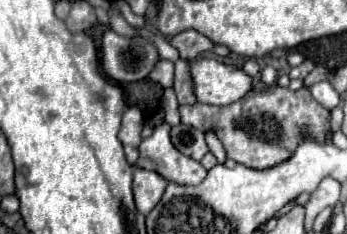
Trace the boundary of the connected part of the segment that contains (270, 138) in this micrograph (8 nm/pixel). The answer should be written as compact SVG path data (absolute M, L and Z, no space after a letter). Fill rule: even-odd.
M281 86L251 90L249 94L245 94L245 98L233 102L231 106L211 106L199 102L193 106L179 106L179 114L183 124L189 124L201 132L213 130L223 142L227 158L253 168L269 168L289 158L297 144L303 142L299 134L299 128L303 124L309 130L317 132L317 142L325 142L331 118L329 110L313 100L307 88L291 92L289 88Z

